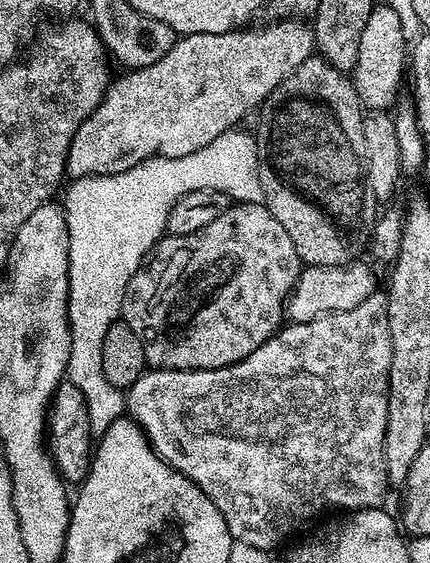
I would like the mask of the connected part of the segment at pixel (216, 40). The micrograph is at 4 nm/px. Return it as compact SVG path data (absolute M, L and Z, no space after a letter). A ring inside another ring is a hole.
M293 16L277 21L281 22L275 23L274 26L265 26L262 30L238 28L228 30L225 34L187 34L178 37L171 49L159 60L155 60L155 64L144 66L138 70L129 70L125 72L122 78L114 77L110 81L108 90L105 91L105 99L93 109L91 116L87 116L87 120L83 120L79 124L79 128L71 140L69 159L65 165L68 177L75 179L87 178L90 174L118 174L119 172L130 170L135 164L154 156L162 158L187 156L191 152L199 152L199 148L211 144L211 140L215 140L215 136L234 129L248 114L254 113L258 107L267 101L271 96L271 92L275 92L275 88L279 88L279 84L283 84L283 80L287 80L287 76L291 76L291 72L295 72L295 68L299 68L299 64L303 64L309 58L314 57L313 28L308 21L298 20Z

